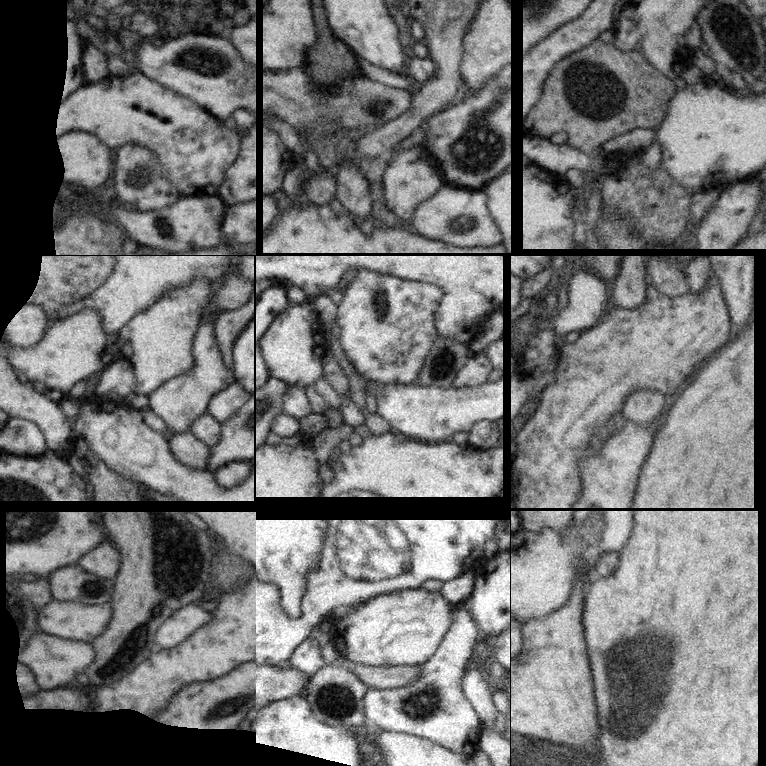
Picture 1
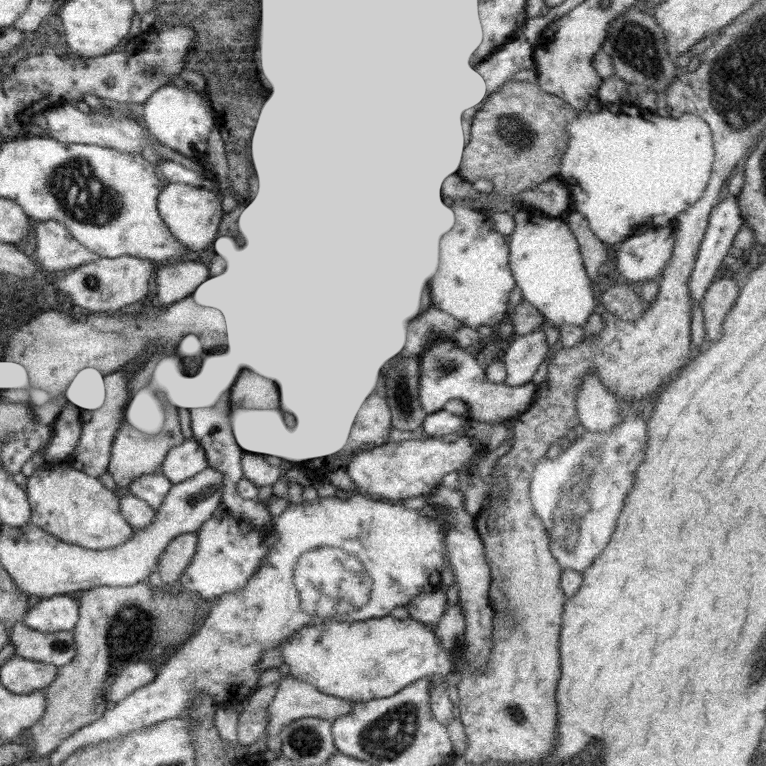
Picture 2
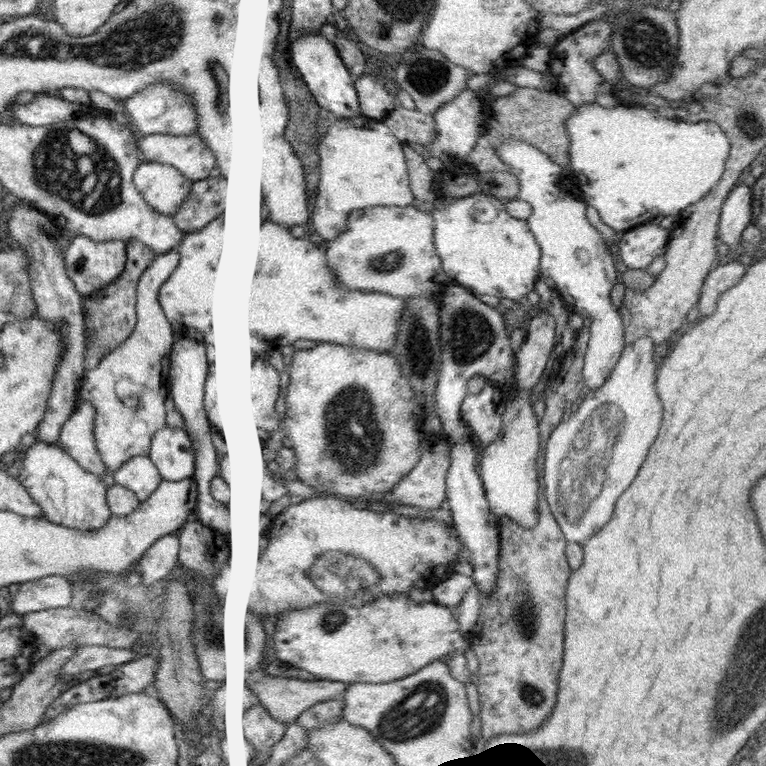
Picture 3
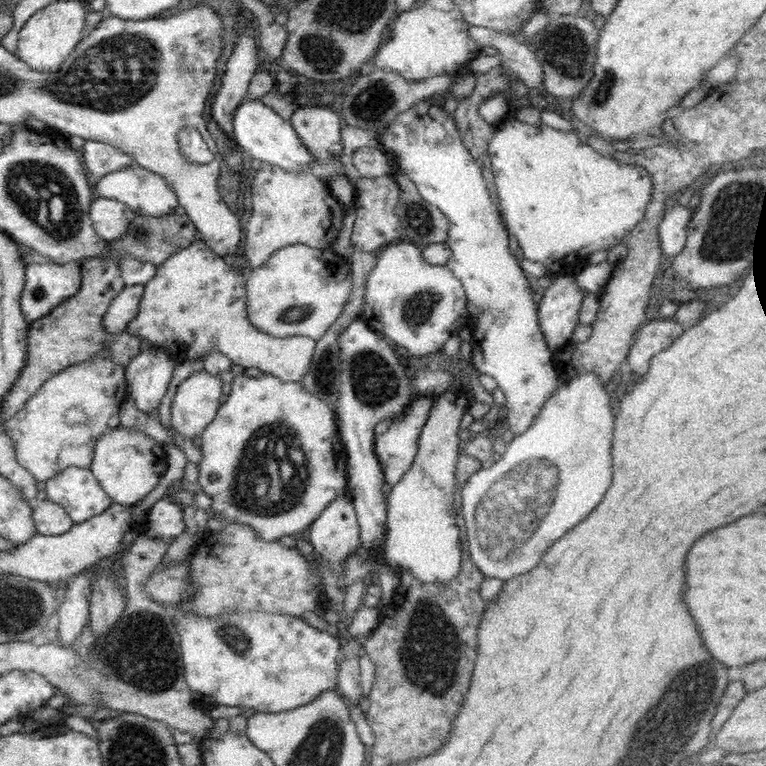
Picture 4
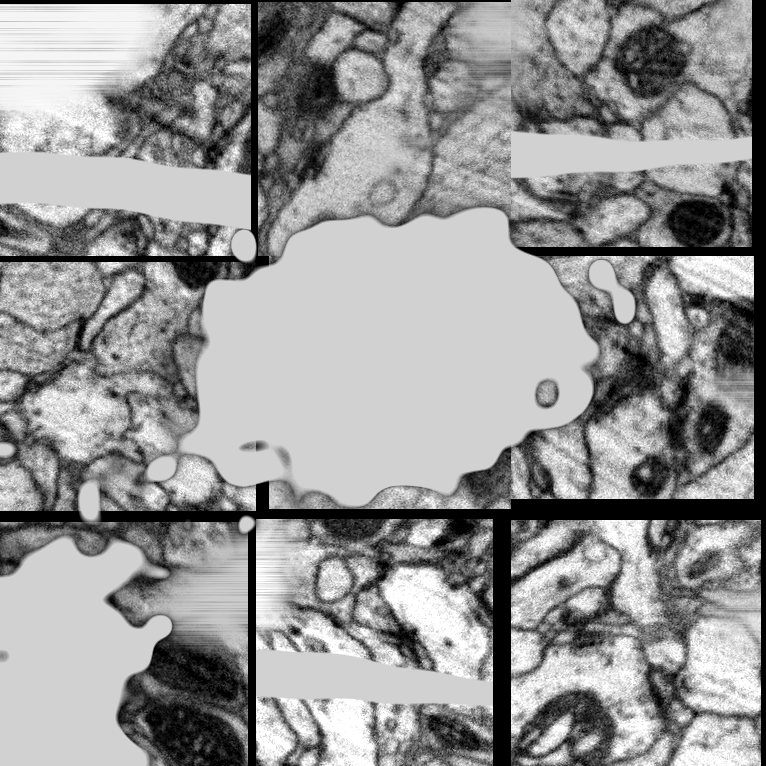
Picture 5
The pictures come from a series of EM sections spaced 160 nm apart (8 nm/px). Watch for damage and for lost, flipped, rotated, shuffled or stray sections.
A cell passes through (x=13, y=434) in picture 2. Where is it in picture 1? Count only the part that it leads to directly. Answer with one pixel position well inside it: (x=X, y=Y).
(x=74, y=349)

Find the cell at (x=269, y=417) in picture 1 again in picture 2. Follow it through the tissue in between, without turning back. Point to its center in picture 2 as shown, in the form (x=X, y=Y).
(x=41, y=566)

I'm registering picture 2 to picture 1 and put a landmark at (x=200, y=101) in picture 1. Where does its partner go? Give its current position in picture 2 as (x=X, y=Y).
(x=123, y=159)

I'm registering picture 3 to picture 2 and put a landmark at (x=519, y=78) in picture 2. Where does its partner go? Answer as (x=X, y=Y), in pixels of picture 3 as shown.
(x=528, y=89)

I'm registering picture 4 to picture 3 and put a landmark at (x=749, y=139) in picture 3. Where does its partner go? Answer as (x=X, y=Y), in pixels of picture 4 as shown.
(x=677, y=173)

